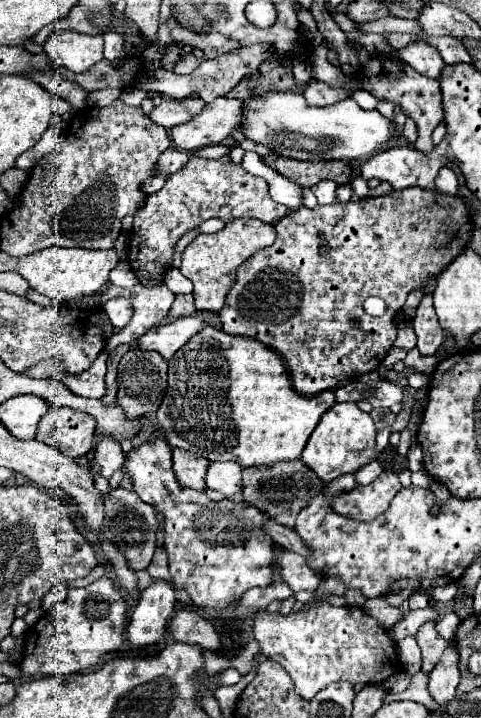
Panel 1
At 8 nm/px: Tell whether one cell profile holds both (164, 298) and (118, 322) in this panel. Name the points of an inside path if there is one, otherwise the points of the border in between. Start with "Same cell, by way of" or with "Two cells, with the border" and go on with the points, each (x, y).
Two cells, with the border (102, 303), (114, 297), (125, 297), (131, 301), (134, 310), (133, 317), (125, 328), (120, 329)

